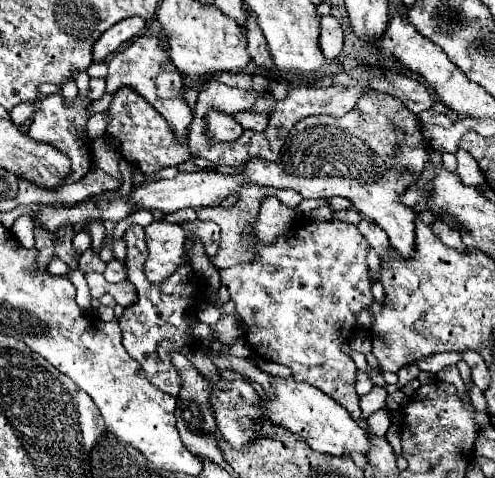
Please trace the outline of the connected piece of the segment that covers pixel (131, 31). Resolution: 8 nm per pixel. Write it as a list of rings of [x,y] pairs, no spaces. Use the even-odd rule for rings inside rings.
[[[131,16],[125,18],[121,22],[117,22],[115,26],[111,26],[93,46],[93,60],[95,62],[103,62],[109,54],[113,54],[121,44],[125,44],[127,40],[131,40],[133,36],[137,36],[141,32],[141,28],[145,26],[145,20],[139,16]]]

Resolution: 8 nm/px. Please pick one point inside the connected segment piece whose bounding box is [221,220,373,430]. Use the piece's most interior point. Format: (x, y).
(298, 299)

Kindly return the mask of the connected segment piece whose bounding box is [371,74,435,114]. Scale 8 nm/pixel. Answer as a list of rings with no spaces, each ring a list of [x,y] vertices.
[[[391,74],[391,76],[381,76],[381,78],[375,76],[371,80],[371,88],[391,94],[391,96],[399,96],[399,100],[415,114],[431,108],[435,102],[431,96],[431,90],[423,82],[405,74]]]

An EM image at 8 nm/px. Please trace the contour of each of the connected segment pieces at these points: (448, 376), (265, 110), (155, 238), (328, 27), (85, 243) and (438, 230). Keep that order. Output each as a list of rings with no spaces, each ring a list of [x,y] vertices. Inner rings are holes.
[[[445,366],[443,370],[437,372],[437,378],[439,378],[441,382],[449,382],[449,384],[453,384],[453,386],[461,392],[461,396],[465,396],[465,394],[463,394],[463,392],[465,392],[465,386],[463,386],[463,380],[461,380],[461,376],[459,376],[457,366]]]
[[[263,92],[263,96],[259,96],[259,100],[255,100],[251,110],[243,110],[235,114],[235,120],[249,130],[255,132],[265,132],[267,124],[269,124],[269,116],[271,116],[271,108],[275,108],[275,100],[271,96],[271,92]]]
[[[155,220],[145,226],[145,240],[149,250],[145,262],[145,276],[149,278],[149,282],[161,284],[179,268],[179,264],[183,264],[185,232],[179,224]]]
[[[325,16],[321,20],[321,50],[325,58],[337,58],[343,50],[343,30],[341,24],[333,16]]]
[[[83,228],[81,232],[77,232],[77,236],[73,238],[73,246],[75,246],[75,250],[79,250],[79,252],[85,252],[85,250],[91,248],[91,234],[89,234],[87,228]]]
[[[437,220],[437,222],[433,222],[431,224],[431,228],[433,228],[433,232],[441,238],[441,242],[445,242],[447,246],[451,246],[451,248],[457,248],[457,250],[467,250],[465,248],[465,244],[461,242],[461,236],[459,236],[459,230],[455,230],[455,228],[451,228],[451,226],[447,226],[445,222],[441,222],[441,220]]]

